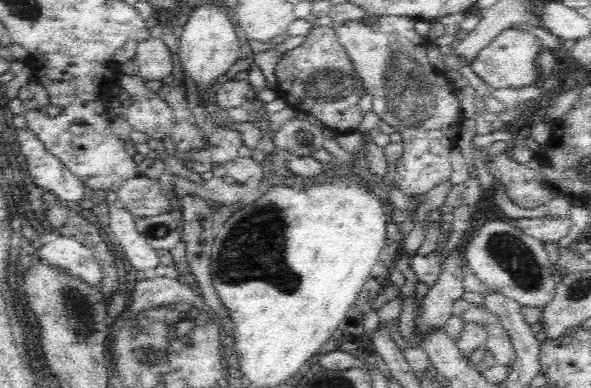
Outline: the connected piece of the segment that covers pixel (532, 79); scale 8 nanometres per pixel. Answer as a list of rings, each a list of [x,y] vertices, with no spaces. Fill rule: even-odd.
[[[522,26],[500,31],[500,34],[479,53],[476,61],[471,64],[475,73],[489,83],[491,89],[521,87],[533,83],[539,84],[537,59],[542,44],[539,38],[529,34]]]

